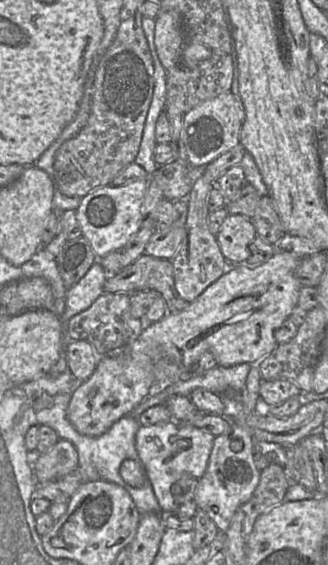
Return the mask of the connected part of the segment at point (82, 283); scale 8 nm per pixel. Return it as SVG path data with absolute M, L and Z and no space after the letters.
M96 262L85 276L82 277L74 286L67 288L65 309L60 316L64 329L67 322L73 316L88 309L96 299L104 293L104 284L108 277L109 275L105 272L102 265L99 262Z

